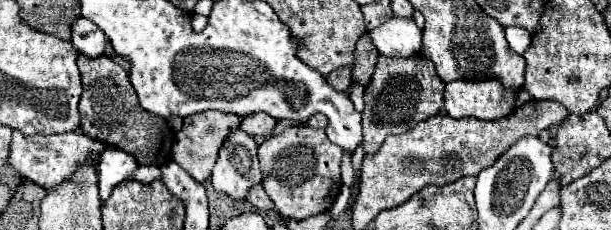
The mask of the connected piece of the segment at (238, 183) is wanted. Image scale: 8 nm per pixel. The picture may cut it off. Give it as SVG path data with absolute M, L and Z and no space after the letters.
M235 129L231 137L223 143L217 163L213 167L213 189L219 195L231 197L233 201L247 201L251 187L263 181L257 157L257 143L253 137Z

